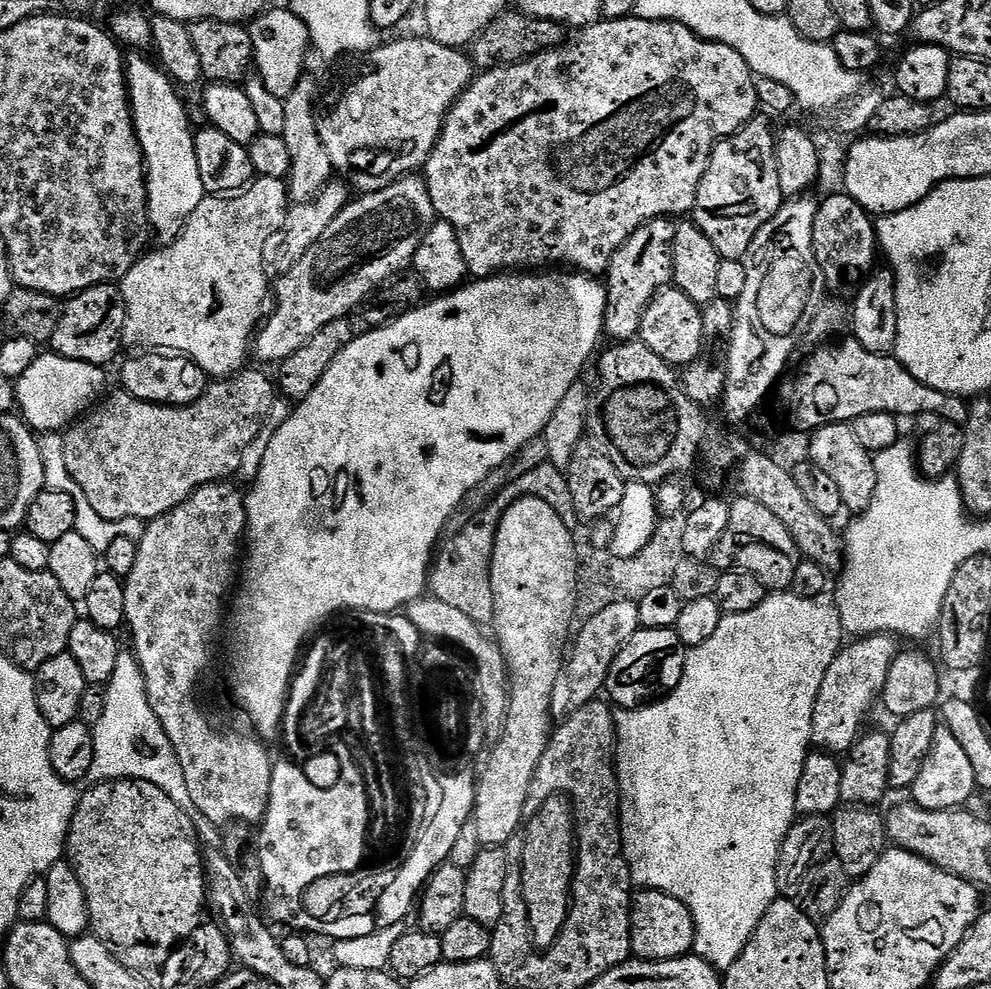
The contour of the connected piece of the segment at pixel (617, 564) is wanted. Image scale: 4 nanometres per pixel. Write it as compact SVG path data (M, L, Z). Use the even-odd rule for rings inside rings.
M687 511L669 513L659 521L645 553L634 559L619 558L606 546L594 548L588 554L586 552L581 557L575 619L580 622L589 620L615 602L639 600L655 588L670 584L679 563L686 555L683 537L687 525Z

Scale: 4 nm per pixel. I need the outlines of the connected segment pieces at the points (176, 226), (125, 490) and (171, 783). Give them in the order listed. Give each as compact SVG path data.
M129 55L126 75L136 134L146 159L150 226L160 235L161 245L171 244L183 232L206 195L206 177L196 152L196 132L188 121L183 98L176 93L177 85L163 67L155 68L150 61Z
M241 370L235 376L217 379L215 382L209 383L208 389L202 394L202 398L198 398L193 404L155 404L154 402L146 402L139 400L123 390L117 390L116 393L105 395L103 399L96 404L87 414L81 416L74 424L71 425L63 433L64 436L64 460L68 463L68 468L72 471L75 487L79 488L86 500L91 503L98 514L109 518L138 518L145 522L151 522L157 516L166 514L170 510L177 508L183 500L188 499L193 492L199 488L205 488L207 484L227 481L232 475L241 471L240 463L246 448L250 446L264 424L267 422L271 407L278 397L278 384L275 379L272 380L264 372L248 372L249 370Z
M121 651L116 670L107 682L104 708L97 722L94 722L94 756L85 776L89 785L107 780L148 780L157 784L178 803L192 804L192 795L186 784L184 770L176 756L176 747L164 733L160 718L148 697L148 683L140 661L131 651Z

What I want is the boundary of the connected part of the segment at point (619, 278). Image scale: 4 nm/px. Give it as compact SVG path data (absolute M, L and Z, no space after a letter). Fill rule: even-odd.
M661 218L643 224L612 256L606 273L608 317L604 330L609 337L613 336L613 341L626 342L639 337L642 320L657 292L673 283L677 227L677 221L672 218Z

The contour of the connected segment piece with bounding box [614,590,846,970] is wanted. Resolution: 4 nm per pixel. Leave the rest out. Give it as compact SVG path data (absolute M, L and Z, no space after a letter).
M780 590L775 594L769 594L754 610L750 610L749 612L733 612L725 615L724 621L718 626L718 630L714 630L714 635L706 638L706 642L702 642L699 646L689 651L688 661L684 667L682 678L678 682L675 690L668 693L667 696L643 706L624 708L616 712L616 754L614 763L616 766L616 775L620 781L620 823L624 834L624 854L628 858L628 865L632 867L632 879L641 889L656 888L659 892L665 892L674 898L678 898L692 911L692 917L696 922L695 955L702 957L704 960L711 961L712 964L716 965L717 969L728 969L740 957L742 950L748 944L748 939L754 934L754 930L758 930L762 918L770 910L772 903L778 898L779 892L776 891L782 888L782 877L778 871L780 867L780 851L784 845L786 834L792 829L793 823L798 816L796 810L796 795L798 794L798 782L802 778L802 766L806 762L810 745L812 744L814 702L818 698L818 690L822 690L822 678L826 678L826 670L830 670L830 662L834 662L834 658L842 649L842 641L840 642L840 639L843 638L844 640L845 636L844 623L840 621L840 611L838 610L835 599L831 595L797 596L791 590Z

